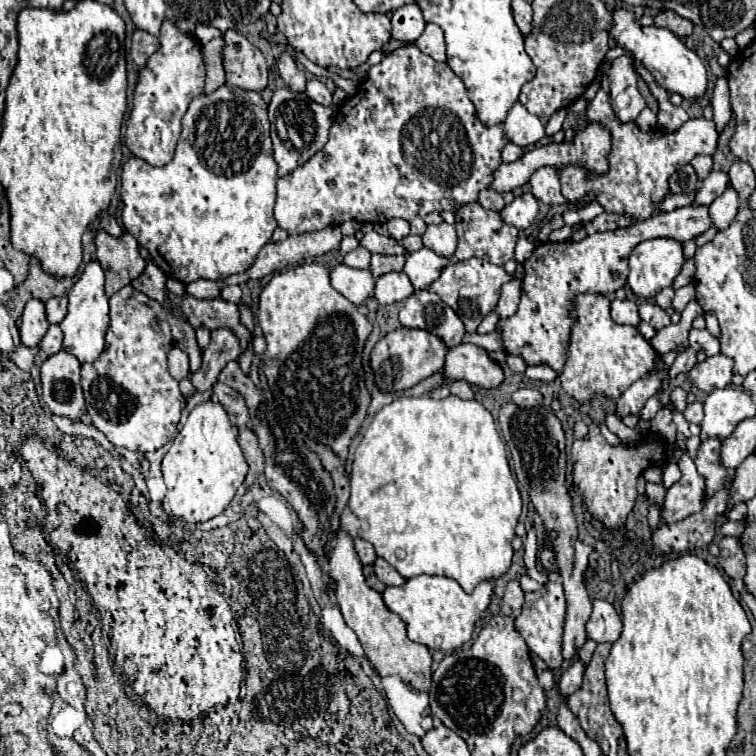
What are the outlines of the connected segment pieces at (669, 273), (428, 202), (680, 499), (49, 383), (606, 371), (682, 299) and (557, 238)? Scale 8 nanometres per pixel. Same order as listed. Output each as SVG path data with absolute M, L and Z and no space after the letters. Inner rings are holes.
M674 239L644 241L630 255L628 285L638 299L650 299L672 285L682 263L682 243Z
M404 45L370 67L358 93L340 107L326 147L306 167L278 179L274 217L290 235L340 225L346 219L386 223L396 217L410 221L412 235L422 235L428 227L424 223L428 213L458 211L462 205L474 203L482 189L490 187L492 171L502 163L500 151L506 143L502 125L488 129L478 121L462 79L446 63L434 61L416 45Z
M680 461L682 479L668 487L660 517L664 523L676 523L702 509L702 477L696 473L694 461Z
M68 351L50 355L42 367L42 399L52 415L80 421L86 403L80 387L80 363Z
M586 293L574 299L576 325L570 335L566 367L560 373L564 391L578 403L592 401L592 395L620 397L634 381L650 375L658 363L658 353L638 333L636 327L618 325L610 319L610 301L600 293Z
M690 283L675 291L675 295L672 300L672 308L681 313L687 304L696 296L695 286Z
M586 222L581 223L580 225L574 226L574 227L568 227L567 225L564 225L562 228L554 230L549 235L549 241L553 243L560 243L560 242L569 240L571 239L572 233L574 233L576 229L579 229L581 226L585 224Z

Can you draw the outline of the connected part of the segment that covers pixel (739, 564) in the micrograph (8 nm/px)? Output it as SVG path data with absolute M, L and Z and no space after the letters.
M724 537L720 541L720 557L718 557L720 567L726 571L726 575L730 579L744 579L746 575L746 559L744 559L744 551L740 545L738 537Z

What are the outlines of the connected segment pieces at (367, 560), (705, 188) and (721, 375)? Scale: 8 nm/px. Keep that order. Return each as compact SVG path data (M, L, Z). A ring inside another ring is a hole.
M354 539L354 549L356 549L356 555L362 561L362 565L372 565L374 563L376 553L374 553L374 547L368 541Z
M712 171L704 181L698 193L694 195L694 205L710 205L716 197L720 197L730 183L728 173L724 171Z
M722 353L708 357L704 363L696 363L688 371L688 381L696 385L704 393L712 393L714 389L724 389L732 381L734 361Z

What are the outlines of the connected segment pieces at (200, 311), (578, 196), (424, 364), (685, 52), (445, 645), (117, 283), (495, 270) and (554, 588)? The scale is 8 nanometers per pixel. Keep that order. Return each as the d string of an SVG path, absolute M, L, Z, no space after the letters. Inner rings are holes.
M186 293L182 297L180 309L182 309L186 321L194 329L206 327L206 329L214 331L214 329L226 327L238 337L242 351L246 351L252 345L252 333L240 323L238 305L222 301L222 299L196 299Z
M598 91L586 107L586 123L600 123L612 135L612 149L608 153L608 171L590 175L586 167L566 165L560 171L562 195L574 207L584 207L584 197L594 195L594 203L600 203L606 213L624 213L632 221L644 221L654 215L656 205L668 195L668 177L682 165L690 163L694 155L712 155L716 149L718 133L714 121L688 119L678 131L640 131L634 121L622 123L612 111L606 91Z
M400 327L384 335L370 353L370 367L374 371L374 383L382 393L396 393L414 387L422 379L438 373L444 367L446 345L436 335L422 329Z
M626 9L612 11L612 15L614 15L614 27L610 29L610 35L618 41L618 45L626 47L632 53L632 57L638 59L654 75L660 87L678 93L680 97L690 101L696 101L706 93L708 77L702 59L694 51L690 51L670 29L660 29L654 25L642 27L634 17L634 13Z
M418 575L414 579L408 579L400 587L386 587L382 593L386 607L392 613L398 613L402 621L406 623L408 637L416 643L426 645L428 649L450 653L458 647L462 647L466 641L470 641L476 621L484 615L484 611L490 605L492 595L492 583L482 581L472 595L464 593L462 587L452 585L450 577L430 577L430 575Z
M100 229L96 235L96 257L106 273L108 297L120 291L134 277L138 277L146 267L146 261L138 253L138 241L130 233L124 233L120 239L116 239ZM122 271L128 279L120 277Z
M468 259L468 261L456 261L450 263L442 275L430 285L430 291L440 295L440 299L454 309L454 313L462 319L468 333L476 333L476 327L480 325L482 317L490 313L500 297L500 287L508 283L512 277L504 271L504 267L492 265L484 259Z
M558 579L544 583L544 587L540 591L526 593L526 603L522 607L522 613L520 613L520 617L516 617L516 627L518 627L520 635L526 639L530 653L540 657L550 667L562 665L564 617L566 617L566 597L564 597L562 583Z

